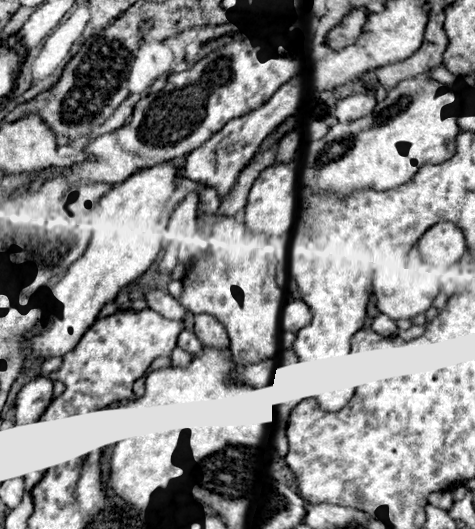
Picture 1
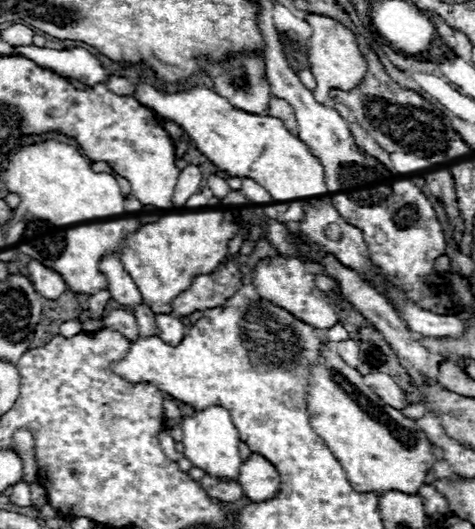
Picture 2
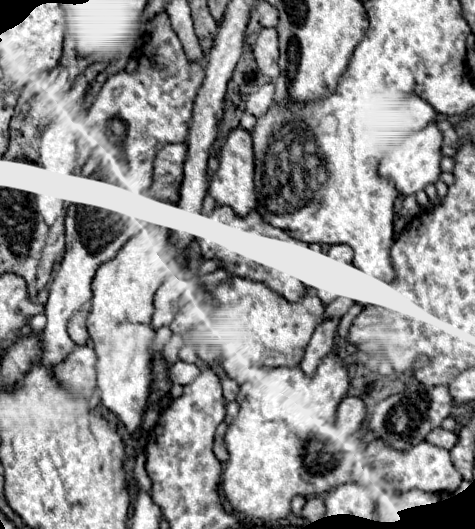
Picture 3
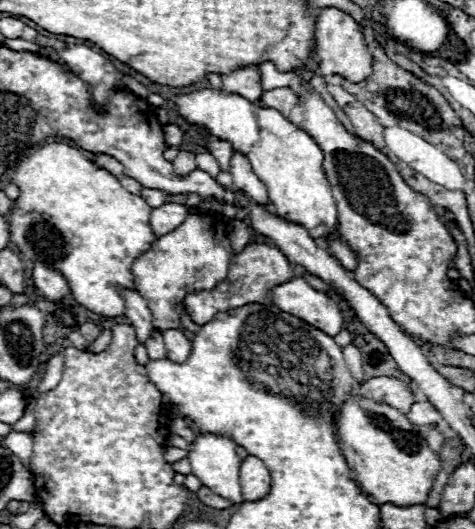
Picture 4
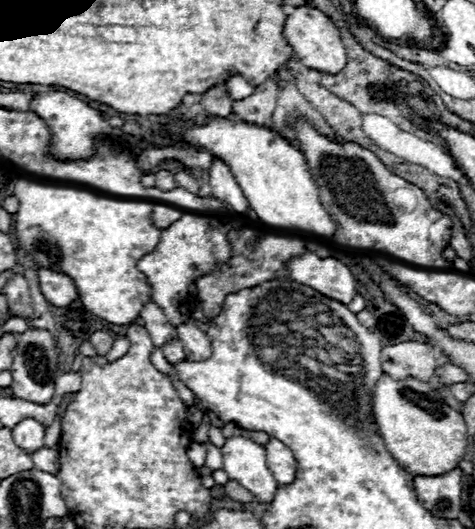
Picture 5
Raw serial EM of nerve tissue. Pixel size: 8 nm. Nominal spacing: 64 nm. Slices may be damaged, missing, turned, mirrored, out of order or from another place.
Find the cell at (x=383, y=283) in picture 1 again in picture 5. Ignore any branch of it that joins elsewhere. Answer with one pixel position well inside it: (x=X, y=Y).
(x=246, y=462)

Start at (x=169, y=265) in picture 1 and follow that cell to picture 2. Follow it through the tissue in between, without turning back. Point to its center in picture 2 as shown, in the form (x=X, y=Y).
(x=220, y=188)

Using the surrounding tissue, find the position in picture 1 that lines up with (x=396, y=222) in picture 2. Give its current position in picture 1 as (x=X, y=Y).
(x=226, y=83)

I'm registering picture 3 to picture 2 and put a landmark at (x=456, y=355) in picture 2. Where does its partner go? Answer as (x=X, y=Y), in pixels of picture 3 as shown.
(x=203, y=10)

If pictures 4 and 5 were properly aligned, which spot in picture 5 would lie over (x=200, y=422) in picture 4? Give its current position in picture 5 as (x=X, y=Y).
(x=223, y=416)

